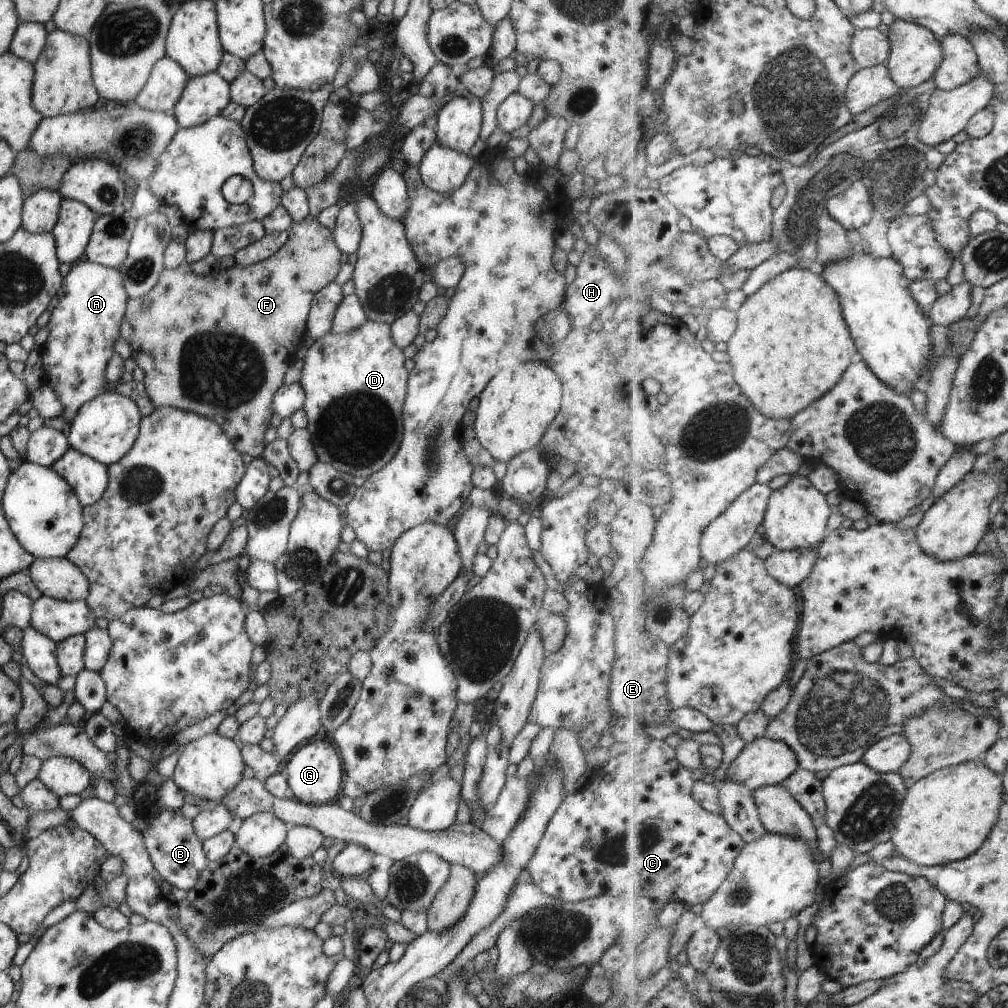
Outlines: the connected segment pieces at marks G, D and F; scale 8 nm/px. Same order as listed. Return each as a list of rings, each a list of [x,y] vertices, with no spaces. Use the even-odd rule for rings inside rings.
[[[329,739],[315,740],[297,748],[282,766],[287,774],[287,786],[291,789],[294,800],[298,802],[311,805],[326,804],[337,797],[339,790],[342,790],[344,771],[341,760]]]
[[[366,319],[361,326],[341,332],[323,334],[315,338],[303,358],[299,386],[303,388],[302,410],[307,418],[305,426],[317,461],[335,470],[363,479],[383,468],[397,452],[402,440],[401,412],[406,396],[407,370],[403,367],[403,352],[391,338],[389,324]]]
[[[310,215],[305,216],[301,222],[293,222],[287,232],[288,236],[285,243],[275,254],[262,262],[245,267],[233,264],[230,268],[224,269],[214,266],[209,274],[197,276],[191,272],[188,264],[184,261],[179,266],[175,266],[175,268],[163,268],[159,274],[157,283],[147,294],[143,294],[139,298],[129,299],[126,302],[124,318],[132,329],[130,341],[127,342],[131,350],[130,358],[143,371],[144,378],[142,384],[144,385],[149,401],[153,404],[153,408],[170,407],[211,419],[231,440],[235,451],[239,455],[248,454],[251,457],[260,457],[261,452],[264,450],[264,433],[272,417],[271,400],[273,394],[275,394],[275,390],[284,384],[282,379],[285,371],[296,360],[296,352],[304,340],[305,324],[313,294],[316,294],[323,286],[330,284],[335,279],[336,273],[339,272],[340,268],[339,258],[341,258],[341,252],[335,246],[335,242],[333,242],[332,230],[321,226],[316,218],[312,218]],[[144,301],[149,301],[149,303],[147,307],[142,308]]]

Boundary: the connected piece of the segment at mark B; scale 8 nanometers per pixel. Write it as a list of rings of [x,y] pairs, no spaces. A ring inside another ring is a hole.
[[[159,810],[151,820],[147,820],[147,828],[143,830],[143,844],[147,855],[168,888],[175,888],[182,891],[191,890],[199,878],[199,872],[205,868],[207,860],[203,850],[202,842],[195,838],[191,820],[183,818],[178,810]]]

